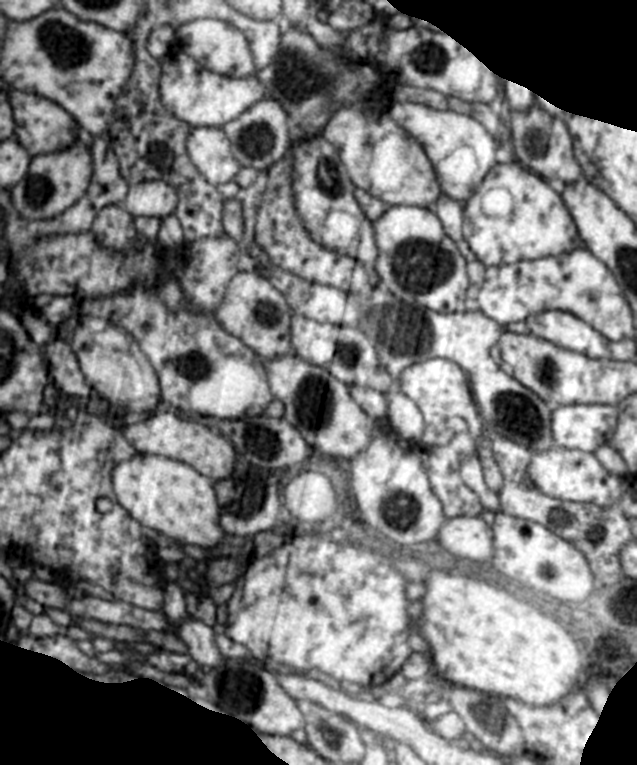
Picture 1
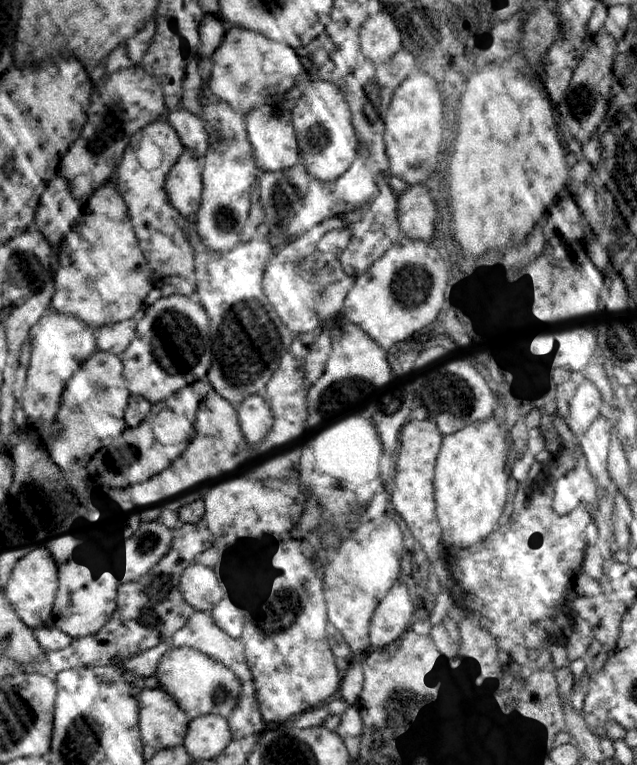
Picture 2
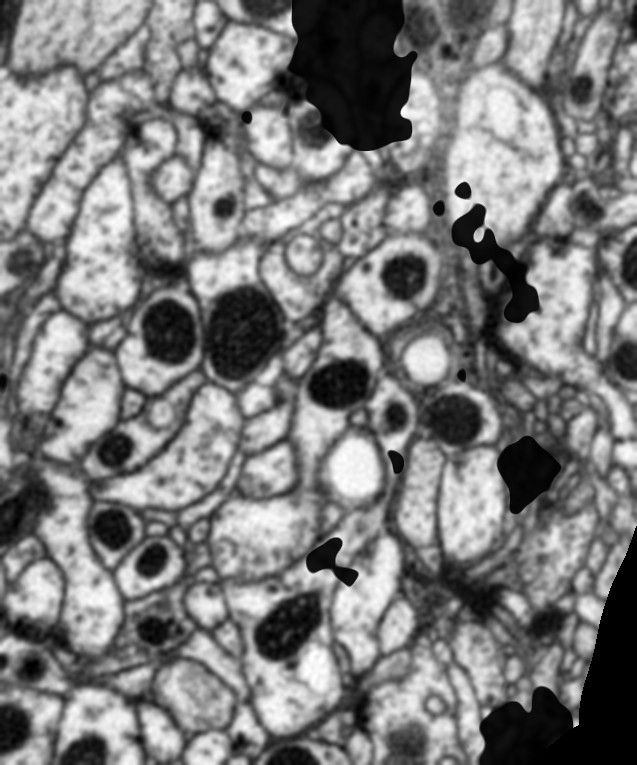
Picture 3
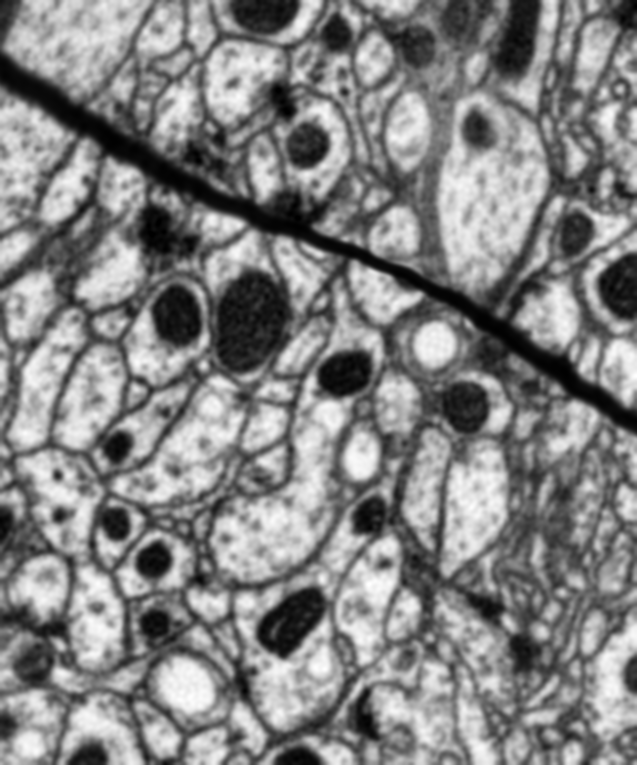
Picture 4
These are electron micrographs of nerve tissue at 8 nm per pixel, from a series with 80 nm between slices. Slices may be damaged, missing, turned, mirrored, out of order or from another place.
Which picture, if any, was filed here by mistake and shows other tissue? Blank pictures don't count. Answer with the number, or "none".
none

